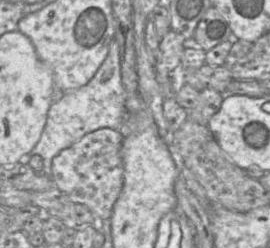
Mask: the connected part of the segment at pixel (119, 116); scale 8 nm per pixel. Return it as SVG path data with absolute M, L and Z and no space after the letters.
M111 43L103 63L84 86L65 90L64 96L49 107L47 120L41 137L29 152L43 159L43 173L51 176L52 160L63 149L78 142L83 136L100 128L120 129L127 117L126 91L122 84L118 43Z

